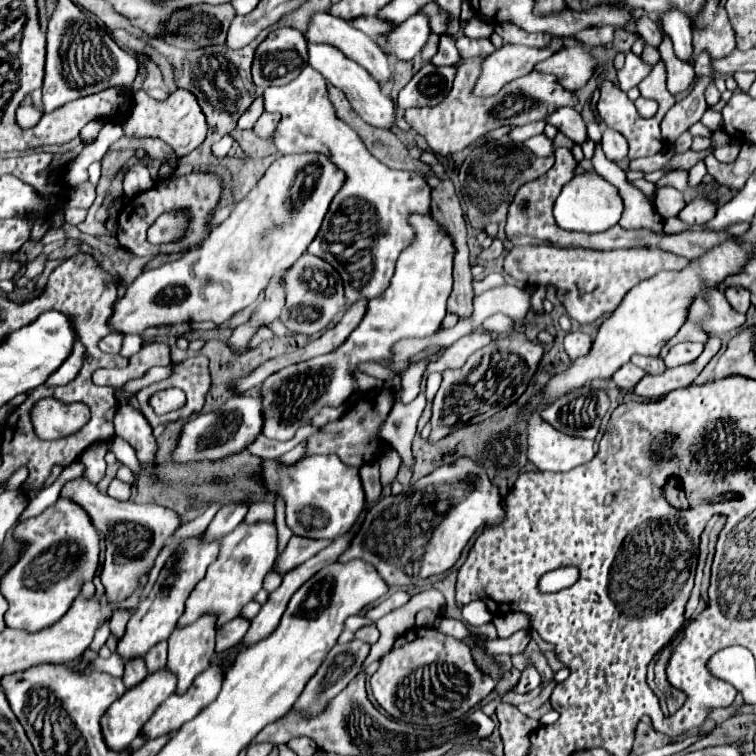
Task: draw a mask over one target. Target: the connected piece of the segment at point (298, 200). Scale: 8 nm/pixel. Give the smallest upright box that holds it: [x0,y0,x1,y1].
[111,154,345,334]

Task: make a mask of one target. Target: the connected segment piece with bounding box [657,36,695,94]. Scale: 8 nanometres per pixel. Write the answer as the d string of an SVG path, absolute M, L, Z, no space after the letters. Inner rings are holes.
M665 36L665 40L659 44L657 50L659 50L659 56L661 56L661 60L665 64L665 70L667 70L667 90L671 94L679 94L679 92L687 90L691 80L695 78L693 66L689 66L683 60L677 60L669 36Z

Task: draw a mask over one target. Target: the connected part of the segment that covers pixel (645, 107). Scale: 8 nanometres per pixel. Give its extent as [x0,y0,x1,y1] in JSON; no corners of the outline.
[634,96,658,118]

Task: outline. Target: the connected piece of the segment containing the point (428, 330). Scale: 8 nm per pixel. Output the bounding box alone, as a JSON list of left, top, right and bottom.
[261,214,453,440]

